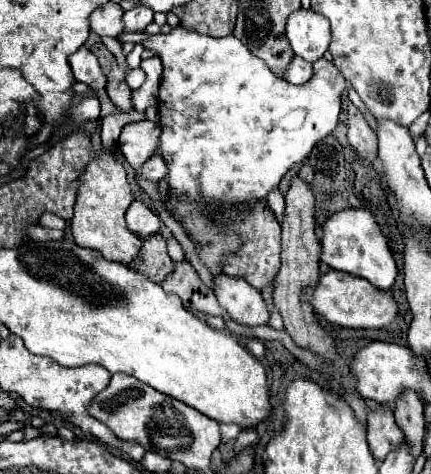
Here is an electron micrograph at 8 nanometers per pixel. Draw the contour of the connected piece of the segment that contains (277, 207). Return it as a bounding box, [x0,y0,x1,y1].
[267,188,285,223]

